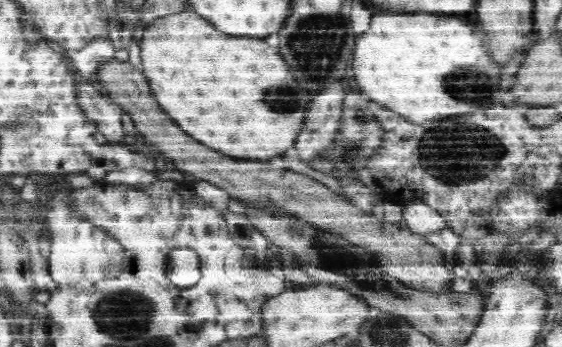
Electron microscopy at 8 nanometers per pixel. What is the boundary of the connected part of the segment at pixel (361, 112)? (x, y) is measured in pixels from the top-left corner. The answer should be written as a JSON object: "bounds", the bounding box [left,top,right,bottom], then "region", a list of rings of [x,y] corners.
{"bounds":[306,88,386,183],"region":[[[348,88],[346,90],[346,96],[344,96],[344,102],[342,102],[342,118],[340,118],[340,128],[338,132],[334,134],[334,138],[330,140],[330,148],[320,148],[318,156],[314,156],[310,160],[310,164],[306,164],[316,170],[318,174],[328,174],[332,178],[352,178],[350,181],[356,181],[356,183],[362,183],[358,174],[356,174],[356,166],[362,166],[362,168],[368,168],[368,162],[370,158],[382,149],[384,144],[384,138],[386,132],[384,128],[380,126],[378,118],[376,118],[376,112],[372,110],[372,99],[365,94],[360,88]]]}

